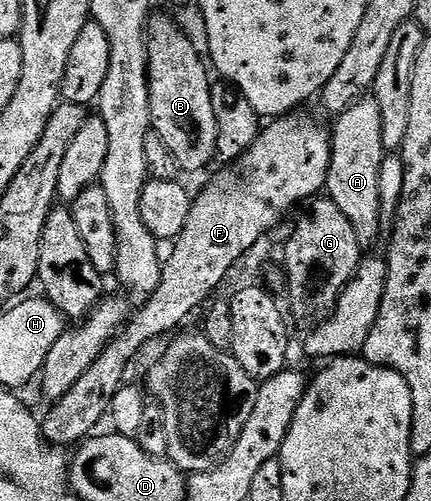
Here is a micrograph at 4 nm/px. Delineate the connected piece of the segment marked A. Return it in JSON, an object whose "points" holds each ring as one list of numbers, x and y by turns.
{"points":[[360,98,338,113,339,120,330,129,331,165,326,195,344,211,353,225,359,243,370,246,385,227,381,206,381,166,385,149,381,142,381,106,374,98]]}

